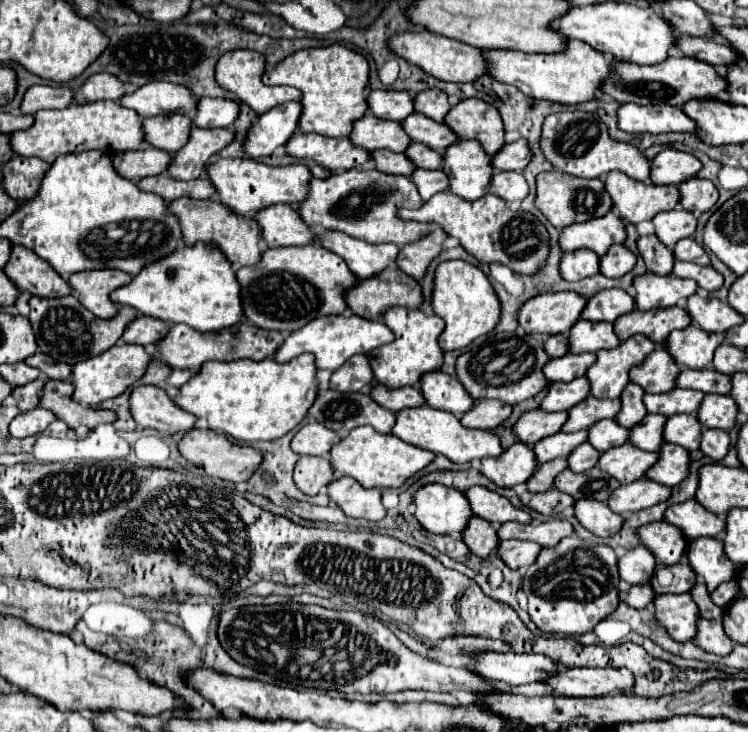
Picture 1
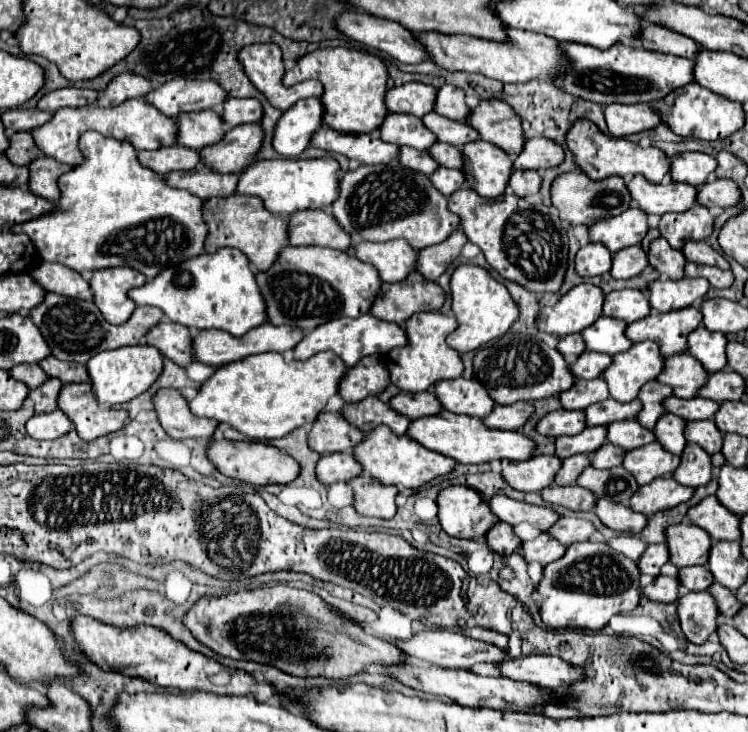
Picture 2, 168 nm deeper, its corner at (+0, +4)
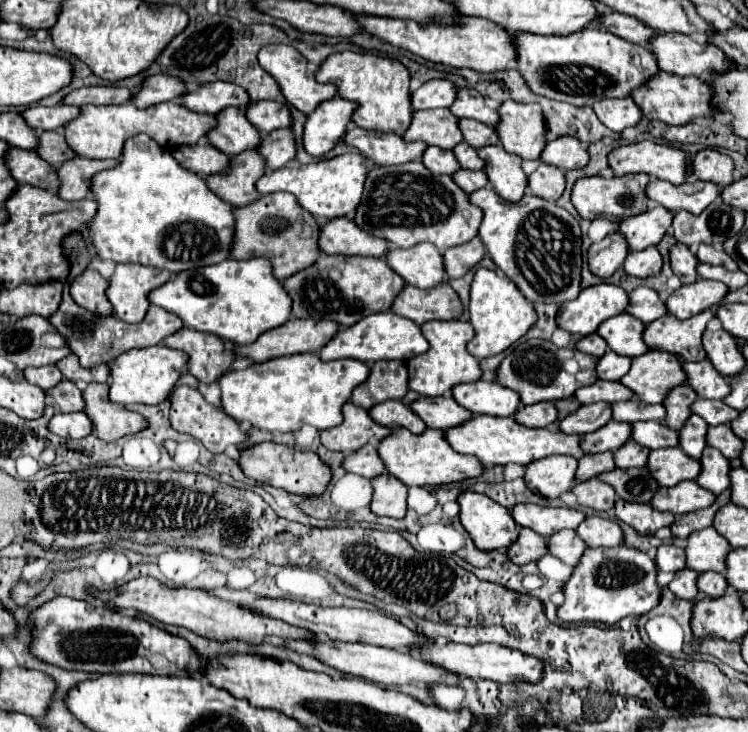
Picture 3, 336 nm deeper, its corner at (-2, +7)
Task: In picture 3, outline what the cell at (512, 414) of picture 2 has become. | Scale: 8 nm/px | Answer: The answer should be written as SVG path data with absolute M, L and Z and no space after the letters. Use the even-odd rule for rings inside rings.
M537 402L529 406L521 406L515 412L515 422L527 426L527 428L545 428L557 418L557 410L553 402Z

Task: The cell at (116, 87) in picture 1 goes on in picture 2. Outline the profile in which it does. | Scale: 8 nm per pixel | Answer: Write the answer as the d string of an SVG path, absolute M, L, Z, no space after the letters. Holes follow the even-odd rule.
M123 73L117 79L113 79L105 91L99 93L97 105L99 107L121 105L123 101L129 101L129 99L141 99L149 91L153 91L149 79L145 79L137 73Z

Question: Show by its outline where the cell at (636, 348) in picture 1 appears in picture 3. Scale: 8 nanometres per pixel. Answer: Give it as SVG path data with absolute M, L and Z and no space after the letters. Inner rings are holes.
M647 350L631 360L629 372L621 378L637 400L647 404L663 402L671 386L685 382L681 362L663 350Z

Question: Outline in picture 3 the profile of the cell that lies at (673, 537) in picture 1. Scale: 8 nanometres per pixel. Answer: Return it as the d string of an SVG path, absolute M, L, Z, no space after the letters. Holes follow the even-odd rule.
M709 526L703 530L695 530L687 538L687 548L685 548L687 568L695 572L705 572L705 570L723 572L725 570L723 558L727 556L727 550L731 550L729 542L721 534L717 534L715 528Z

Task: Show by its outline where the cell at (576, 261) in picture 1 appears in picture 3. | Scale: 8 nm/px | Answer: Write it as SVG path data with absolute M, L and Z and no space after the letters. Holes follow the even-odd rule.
M619 232L609 234L599 244L591 244L589 254L587 254L591 274L595 274L599 278L611 276L623 264L627 252L629 252L627 242L623 240L623 236Z

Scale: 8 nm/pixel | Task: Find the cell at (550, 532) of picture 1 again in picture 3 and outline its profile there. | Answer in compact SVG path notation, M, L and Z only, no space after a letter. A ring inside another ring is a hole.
M585 518L579 526L577 526L577 534L581 536L581 540L593 548L593 546L619 546L623 540L623 532L619 528L617 522L607 520L607 518Z

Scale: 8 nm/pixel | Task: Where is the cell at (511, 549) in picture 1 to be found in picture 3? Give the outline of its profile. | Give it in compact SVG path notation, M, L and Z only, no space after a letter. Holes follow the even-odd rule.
M559 530L553 536L549 536L547 542L547 550L549 554L557 556L561 562L575 566L575 562L579 560L579 554L583 554L585 550L585 542L575 534L575 530Z

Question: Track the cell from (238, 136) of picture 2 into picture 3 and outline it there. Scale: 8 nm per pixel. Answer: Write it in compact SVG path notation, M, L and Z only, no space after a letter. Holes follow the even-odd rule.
M281 128L281 130L273 130L269 134L263 134L261 144L255 150L263 156L267 172L271 172L271 170L287 166L293 160L295 140L293 140L293 134L289 128Z

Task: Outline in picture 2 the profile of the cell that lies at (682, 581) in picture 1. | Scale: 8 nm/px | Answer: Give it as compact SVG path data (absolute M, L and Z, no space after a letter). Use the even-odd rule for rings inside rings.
M707 567L679 569L679 579L687 591L707 591L713 585L713 575Z

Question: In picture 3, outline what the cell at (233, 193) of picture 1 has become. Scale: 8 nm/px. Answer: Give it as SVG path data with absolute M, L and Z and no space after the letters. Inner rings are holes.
M343 154L335 158L317 160L311 164L303 164L301 168L279 168L269 174L263 174L259 182L255 184L259 194L271 194L271 192L291 192L299 206L303 206L315 220L325 222L327 218L337 216L353 216L355 206L359 204L361 192L363 192L363 178L367 176L367 168L363 166L361 154Z

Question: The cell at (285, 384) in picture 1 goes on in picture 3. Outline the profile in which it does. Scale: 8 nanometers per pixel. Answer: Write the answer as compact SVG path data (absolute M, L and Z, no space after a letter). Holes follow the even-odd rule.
M293 354L273 358L261 364L253 364L245 370L225 372L217 382L221 386L221 410L237 422L249 422L251 426L265 432L293 432L303 424L315 426L317 430L337 426L341 422L341 406L351 398L351 390L367 380L369 366L359 360L319 360L317 354Z

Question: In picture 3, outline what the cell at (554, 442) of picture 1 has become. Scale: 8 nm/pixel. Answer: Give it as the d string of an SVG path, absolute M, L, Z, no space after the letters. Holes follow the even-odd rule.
M611 420L605 426L601 426L599 430L591 432L591 434L583 434L581 450L587 454L607 452L607 450L615 450L615 448L623 446L623 442L627 442L629 438L631 438L631 426L627 422Z

